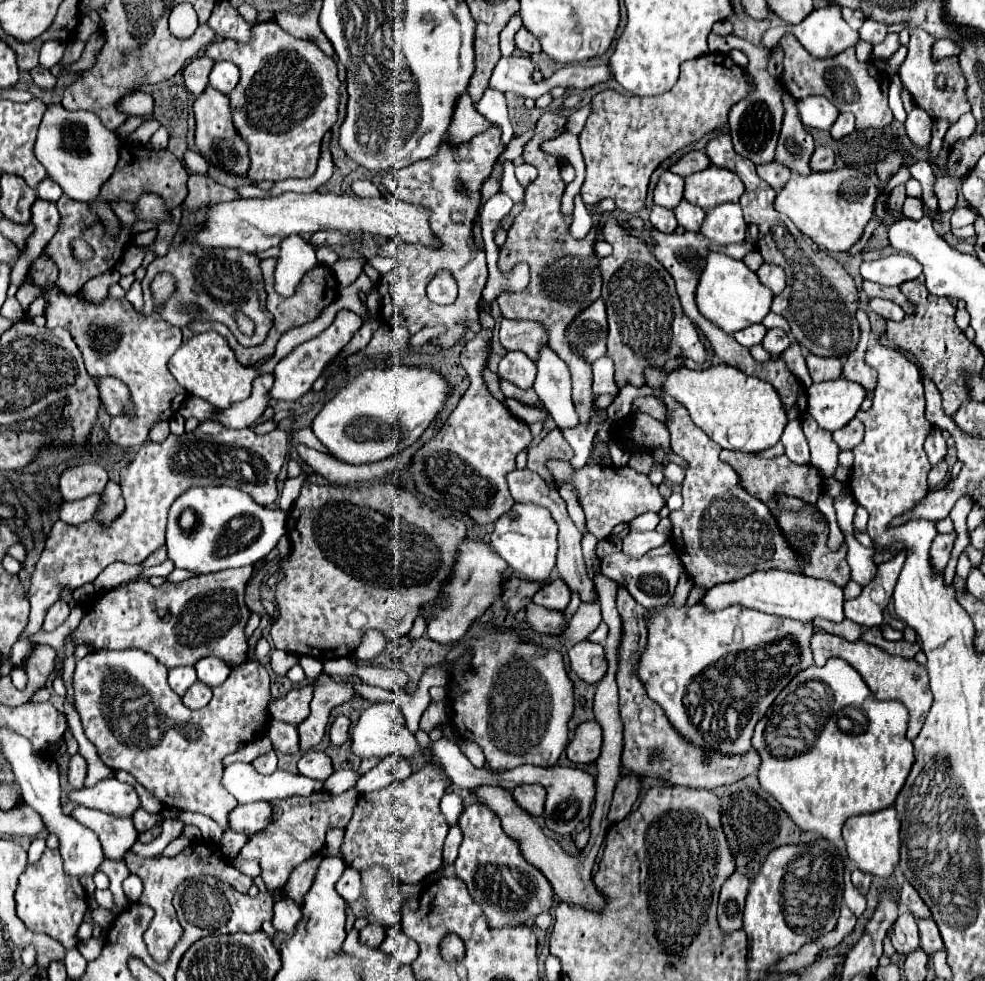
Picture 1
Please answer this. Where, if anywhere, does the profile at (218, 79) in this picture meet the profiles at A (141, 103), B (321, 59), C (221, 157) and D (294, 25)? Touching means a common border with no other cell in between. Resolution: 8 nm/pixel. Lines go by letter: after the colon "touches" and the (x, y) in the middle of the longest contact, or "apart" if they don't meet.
A: apart
B: touches (239, 74)
C: touches (218, 90)
D: apart

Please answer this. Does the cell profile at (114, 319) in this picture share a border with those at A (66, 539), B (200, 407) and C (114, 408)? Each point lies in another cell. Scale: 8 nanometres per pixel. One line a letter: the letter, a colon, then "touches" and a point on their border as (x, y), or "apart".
A: touches (141, 445)
B: touches (182, 403)
C: touches (126, 386)

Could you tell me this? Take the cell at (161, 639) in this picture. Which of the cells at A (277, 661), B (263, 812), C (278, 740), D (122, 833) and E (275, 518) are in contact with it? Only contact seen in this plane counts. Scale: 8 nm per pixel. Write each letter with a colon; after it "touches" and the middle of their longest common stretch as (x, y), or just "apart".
A: apart
B: apart
C: apart
D: apart
E: touches (224, 569)

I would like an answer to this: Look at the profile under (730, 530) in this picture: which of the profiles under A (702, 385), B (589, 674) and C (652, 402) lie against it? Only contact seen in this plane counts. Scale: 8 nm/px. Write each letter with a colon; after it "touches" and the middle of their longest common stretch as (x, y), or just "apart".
A: touches (692, 420)
B: apart
C: touches (665, 407)

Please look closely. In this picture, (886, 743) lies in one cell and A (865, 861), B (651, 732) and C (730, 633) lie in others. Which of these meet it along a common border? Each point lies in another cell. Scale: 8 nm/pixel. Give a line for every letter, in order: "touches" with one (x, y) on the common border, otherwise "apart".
A: touches (853, 816)
B: touches (759, 757)
C: touches (775, 700)

